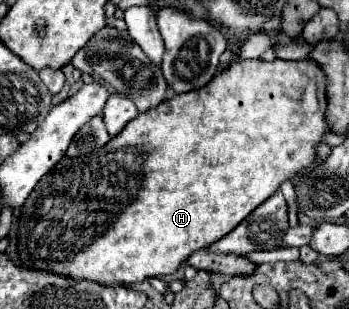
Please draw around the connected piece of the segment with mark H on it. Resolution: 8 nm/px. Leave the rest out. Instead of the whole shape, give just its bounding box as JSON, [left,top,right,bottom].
[18,59,328,287]

